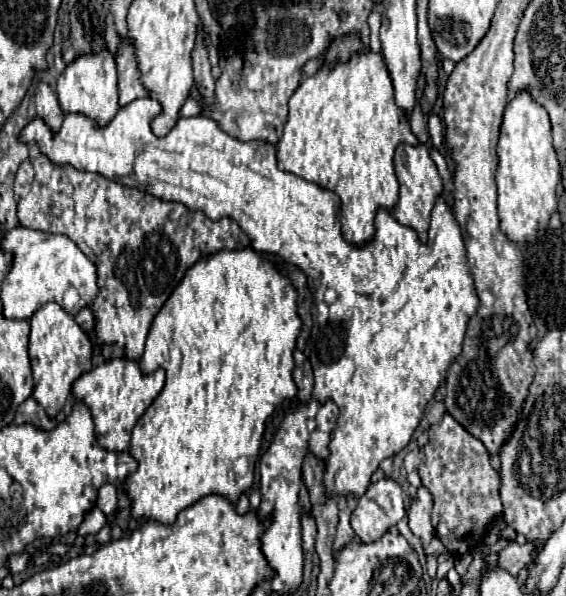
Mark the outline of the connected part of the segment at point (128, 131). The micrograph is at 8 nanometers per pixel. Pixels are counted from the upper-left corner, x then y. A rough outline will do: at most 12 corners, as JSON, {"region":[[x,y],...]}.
{"region":[[151,97],[19,141],[217,221],[315,297],[325,489],[365,493],[479,297],[445,191],[427,243]]}

